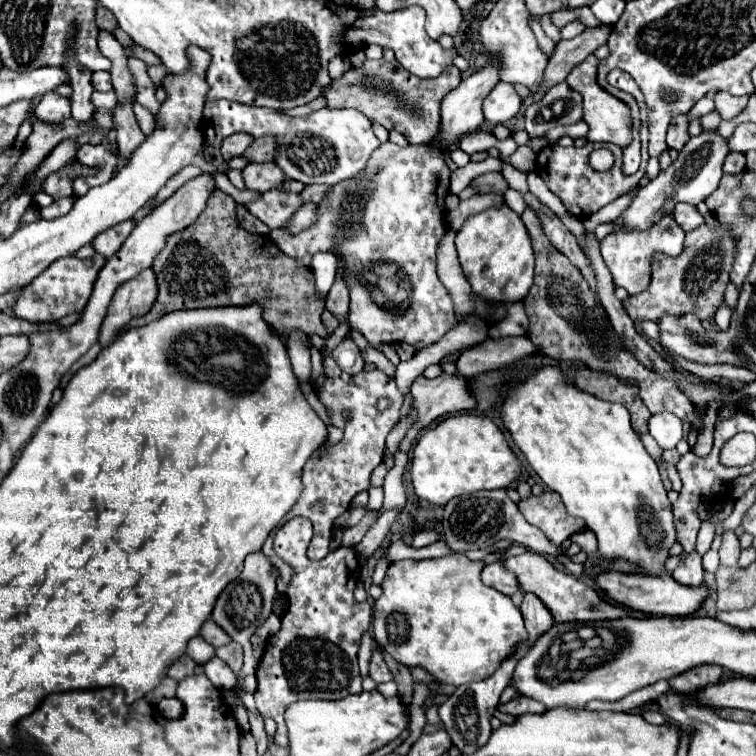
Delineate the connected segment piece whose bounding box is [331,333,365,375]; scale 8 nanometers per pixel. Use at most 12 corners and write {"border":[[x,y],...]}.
{"border":[[351,333],[331,357],[345,373],[357,375],[365,367]]}

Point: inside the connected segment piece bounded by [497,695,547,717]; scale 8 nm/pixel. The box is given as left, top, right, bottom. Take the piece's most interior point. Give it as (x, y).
(521, 705)

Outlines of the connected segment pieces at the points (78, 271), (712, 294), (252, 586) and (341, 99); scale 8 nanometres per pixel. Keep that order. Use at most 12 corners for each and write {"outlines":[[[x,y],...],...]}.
{"outlines":[[[63,257],[21,291],[25,321],[81,313],[105,257]],[[719,221],[659,255],[649,289],[623,299],[633,321],[709,319],[735,263]],[[261,553],[219,595],[211,619],[237,643],[273,611],[277,573]],[[397,61],[351,67],[323,93],[409,143],[439,131],[439,101],[461,83],[451,65],[421,81]]]}

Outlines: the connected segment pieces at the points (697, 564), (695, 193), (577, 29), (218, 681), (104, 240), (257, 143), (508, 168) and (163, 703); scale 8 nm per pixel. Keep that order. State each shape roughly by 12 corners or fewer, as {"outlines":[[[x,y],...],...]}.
{"outlines":[[[687,555],[671,575],[681,585],[700,586],[702,557]],[[691,137],[679,159],[639,189],[631,207],[595,229],[649,229],[679,201],[705,201],[723,177],[729,143]],[[571,21],[561,28],[561,37],[574,38],[583,33],[581,21]],[[219,657],[203,663],[217,689],[229,689],[237,675]],[[135,221],[105,229],[93,239],[95,251],[111,257],[129,237]],[[273,137],[255,139],[243,153],[249,163],[267,163],[275,157]],[[502,162],[501,175],[511,189],[527,193],[527,175]],[[177,697],[161,699],[157,707],[165,717],[179,717],[183,703]]]}

